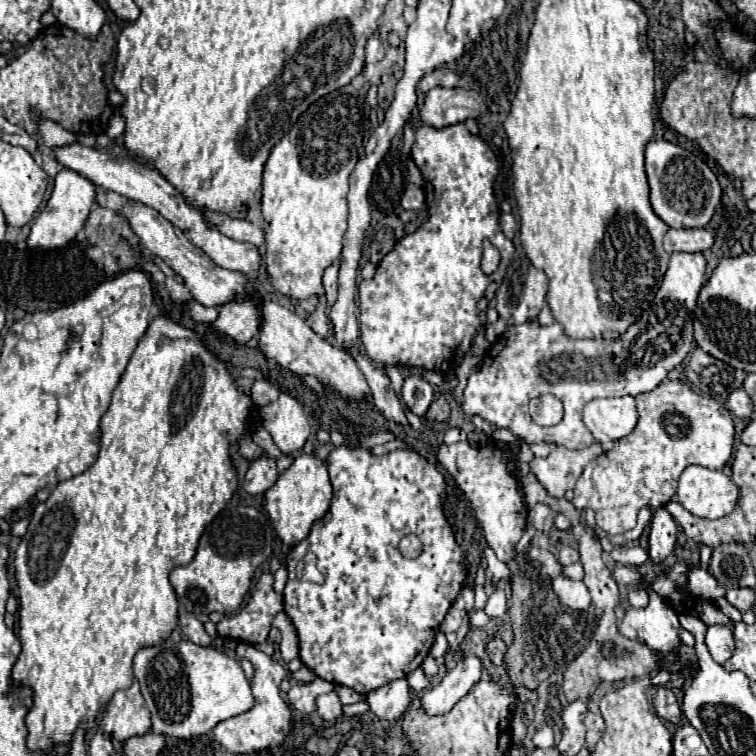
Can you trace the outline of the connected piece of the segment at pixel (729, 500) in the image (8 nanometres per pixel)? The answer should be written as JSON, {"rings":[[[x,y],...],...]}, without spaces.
{"rings":[[[688,466],[680,474],[676,500],[694,516],[718,520],[734,510],[738,488],[720,470]]]}

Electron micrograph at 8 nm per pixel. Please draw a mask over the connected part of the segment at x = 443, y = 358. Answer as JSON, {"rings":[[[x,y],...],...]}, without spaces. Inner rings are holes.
{"rings":[[[462,122],[444,128],[420,126],[416,130],[412,158],[424,176],[428,218],[416,232],[396,242],[380,260],[374,278],[358,282],[358,322],[362,344],[372,362],[426,368],[446,374],[452,372],[470,350],[476,330],[482,324],[476,304],[490,282],[500,282],[504,278],[514,254],[514,244],[500,228],[500,208],[492,190],[498,176],[498,158],[484,138],[470,134]],[[484,240],[490,240],[500,252],[500,264],[492,274],[484,274],[480,268]]]}

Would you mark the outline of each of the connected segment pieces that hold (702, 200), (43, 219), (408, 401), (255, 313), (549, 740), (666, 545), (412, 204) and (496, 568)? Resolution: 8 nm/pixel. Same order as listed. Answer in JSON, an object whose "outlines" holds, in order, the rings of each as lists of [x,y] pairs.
{"outlines":[[[[654,140],[646,146],[646,176],[650,184],[650,204],[656,216],[670,228],[702,228],[710,222],[722,190],[704,160],[676,144]]],[[[68,168],[58,172],[50,200],[48,200],[46,208],[40,212],[40,216],[36,218],[36,222],[30,230],[30,236],[26,240],[26,248],[32,254],[66,248],[78,236],[78,232],[84,228],[84,222],[90,214],[94,198],[96,198],[96,186],[90,180],[86,180],[84,176],[80,176]]],[[[408,376],[402,386],[402,402],[416,414],[424,416],[430,402],[434,398],[432,384],[428,384],[422,376]]],[[[258,300],[228,302],[220,308],[218,318],[210,324],[220,336],[234,340],[236,344],[246,344],[258,334],[260,310]]],[[[548,724],[548,726],[542,726],[540,730],[536,730],[536,734],[532,736],[532,744],[536,748],[550,748],[550,746],[554,746],[554,730],[552,730],[552,726]]],[[[658,508],[652,514],[652,532],[650,532],[650,558],[652,562],[664,562],[672,554],[676,544],[676,522],[672,516]]],[[[410,182],[406,186],[406,190],[404,190],[404,194],[402,194],[400,204],[406,210],[420,210],[424,206],[424,194],[422,194],[422,190]]],[[[486,547],[484,549],[484,557],[486,558],[488,568],[492,572],[494,577],[499,580],[505,579],[510,581],[508,565],[503,562],[500,562],[500,560],[498,560],[494,551],[491,548]]]]}

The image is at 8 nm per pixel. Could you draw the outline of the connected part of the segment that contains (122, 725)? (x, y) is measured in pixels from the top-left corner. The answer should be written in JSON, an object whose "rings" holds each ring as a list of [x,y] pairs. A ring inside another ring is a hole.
{"rings":[[[136,680],[128,690],[116,692],[108,702],[104,712],[104,730],[118,742],[144,736],[150,730],[150,712],[140,696]]]}

